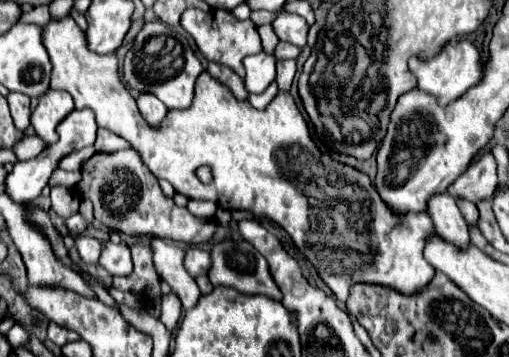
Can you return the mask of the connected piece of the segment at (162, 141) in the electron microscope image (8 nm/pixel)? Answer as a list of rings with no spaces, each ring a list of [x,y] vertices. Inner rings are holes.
[[[66,16],[66,18],[60,20],[60,22],[48,22],[48,24],[44,26],[44,46],[46,46],[46,50],[48,50],[48,54],[50,54],[50,60],[52,60],[52,66],[54,66],[54,68],[52,68],[52,84],[50,84],[52,90],[66,90],[66,92],[70,92],[72,98],[76,100],[76,108],[78,108],[78,110],[90,108],[90,110],[96,114],[96,122],[98,122],[100,128],[108,128],[110,132],[114,132],[114,134],[126,138],[126,140],[132,144],[132,148],[134,148],[136,152],[140,152],[144,164],[152,170],[152,174],[154,174],[156,178],[168,180],[168,182],[174,186],[174,190],[176,190],[178,194],[184,194],[184,196],[188,196],[188,198],[210,200],[210,202],[214,202],[216,206],[220,206],[220,208],[224,208],[224,210],[250,210],[250,212],[252,212],[254,216],[258,216],[258,218],[260,218],[260,216],[266,216],[266,218],[274,220],[276,224],[280,224],[280,226],[292,236],[294,244],[304,252],[304,256],[314,264],[314,268],[316,268],[318,274],[320,274],[320,278],[326,282],[326,286],[334,292],[334,296],[336,296],[340,302],[346,300],[348,288],[350,288],[354,282],[380,284],[380,286],[392,288],[392,290],[396,290],[396,292],[400,292],[400,294],[404,294],[404,296],[412,296],[414,292],[420,292],[420,290],[434,278],[434,272],[436,272],[436,270],[432,268],[432,264],[426,262],[426,258],[424,258],[424,254],[422,254],[422,250],[424,250],[424,246],[426,246],[426,240],[428,240],[432,234],[436,234],[436,232],[434,232],[432,218],[430,218],[428,214],[424,214],[424,212],[420,212],[420,214],[408,214],[408,216],[398,216],[398,218],[396,218],[396,216],[388,210],[388,206],[380,200],[376,188],[370,184],[370,178],[368,178],[366,174],[362,174],[362,172],[358,172],[358,170],[354,170],[354,168],[350,168],[350,166],[344,166],[344,164],[340,164],[340,162],[328,158],[326,154],[318,152],[318,148],[316,148],[316,144],[314,144],[314,140],[312,140],[312,136],[310,136],[310,130],[308,130],[308,126],[306,126],[306,122],[304,122],[300,110],[296,108],[296,102],[294,102],[294,98],[290,96],[290,92],[278,92],[278,96],[276,96],[264,110],[256,110],[256,108],[252,108],[252,104],[250,104],[248,100],[238,100],[238,98],[230,92],[230,88],[224,86],[220,80],[216,80],[214,76],[210,76],[208,72],[202,72],[202,74],[198,76],[198,82],[196,82],[196,96],[194,96],[192,106],[190,106],[190,108],[184,108],[184,110],[168,110],[168,114],[166,114],[166,118],[162,120],[160,128],[152,128],[152,126],[148,126],[148,122],[142,118],[142,114],[140,114],[140,110],[138,110],[138,106],[136,106],[136,100],[132,98],[128,86],[122,82],[118,56],[116,56],[116,54],[104,54],[104,56],[100,56],[100,54],[92,52],[92,50],[88,48],[86,34],[78,28],[78,24],[74,22],[74,18]],[[202,164],[206,164],[206,166],[212,168],[212,182],[210,182],[210,184],[202,184],[202,182],[196,178],[196,168],[202,166]]]

